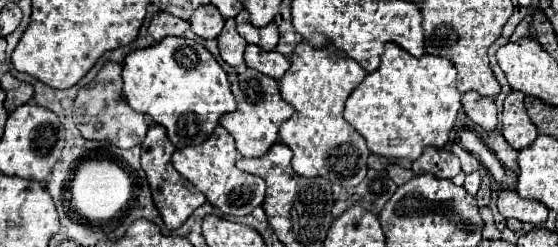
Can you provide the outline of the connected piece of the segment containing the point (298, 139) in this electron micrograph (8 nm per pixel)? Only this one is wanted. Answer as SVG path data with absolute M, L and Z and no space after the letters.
M300 42L290 54L290 70L280 80L280 94L294 106L294 114L280 126L278 140L294 152L292 168L298 176L322 176L342 188L358 186L364 180L370 150L364 138L342 118L346 98L364 76L366 70L336 48L312 48Z

